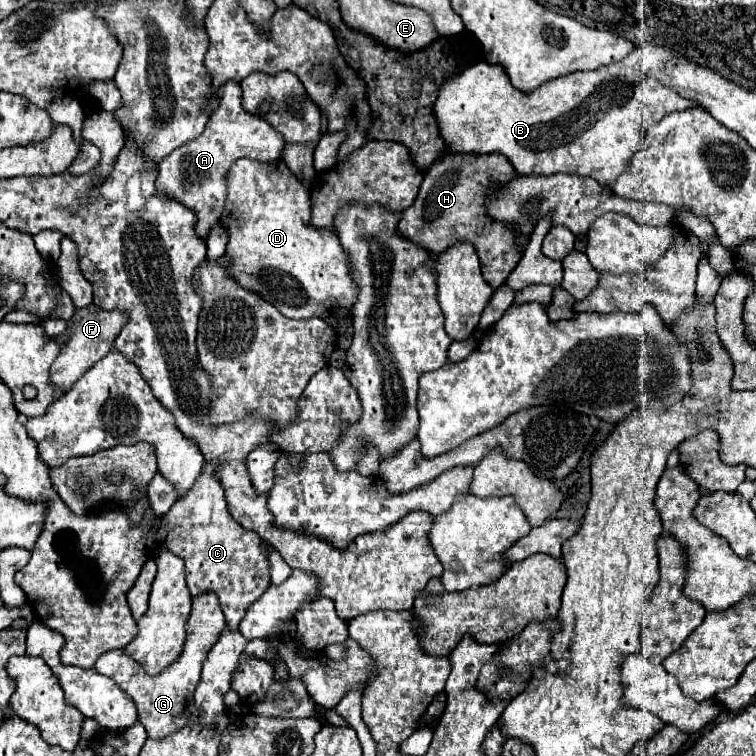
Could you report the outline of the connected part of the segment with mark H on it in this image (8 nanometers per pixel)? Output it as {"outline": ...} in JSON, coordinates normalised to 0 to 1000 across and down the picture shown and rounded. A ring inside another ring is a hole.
{"outline":[[[593,202],[585,213],[579,213],[566,229],[561,231],[561,239],[556,245],[550,266],[532,279],[532,290],[524,300],[526,311],[553,321],[558,329],[563,329],[569,337],[582,337],[590,327],[595,327],[603,316],[614,311],[622,321],[630,321],[630,332],[635,340],[635,353],[640,369],[659,382],[667,369],[677,361],[683,348],[688,345],[683,332],[683,311],[667,298],[640,284],[640,258],[646,245],[651,242],[667,242],[685,229],[675,218],[675,213],[667,205],[648,202],[648,205],[611,205],[611,202]]]}

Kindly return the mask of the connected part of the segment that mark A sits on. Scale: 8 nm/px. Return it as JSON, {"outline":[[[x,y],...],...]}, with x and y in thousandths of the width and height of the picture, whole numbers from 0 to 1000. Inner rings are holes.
{"outline":[[[312,107],[296,110],[296,115],[288,118],[288,131],[291,139],[275,157],[270,176],[243,194],[228,200],[228,205],[222,205],[217,216],[209,218],[212,226],[206,234],[209,255],[233,263],[259,284],[257,303],[267,319],[275,316],[278,303],[291,292],[299,263],[296,229],[302,221],[317,208],[331,208],[339,213],[370,213],[378,192],[376,181],[368,179],[354,160],[323,147],[320,120]]]}

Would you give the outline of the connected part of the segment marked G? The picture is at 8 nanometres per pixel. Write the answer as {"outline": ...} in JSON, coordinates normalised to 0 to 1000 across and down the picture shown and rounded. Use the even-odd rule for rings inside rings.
{"outline":[[[272,782],[270,787],[254,790],[254,813],[249,819],[249,840],[241,858],[241,866],[235,874],[230,874],[225,882],[220,882],[212,893],[196,893],[188,888],[188,882],[169,866],[161,864],[161,858],[143,861],[138,869],[130,872],[127,888],[135,893],[143,893],[153,901],[153,906],[177,927],[183,938],[183,954],[190,959],[198,978],[217,978],[225,970],[241,964],[249,954],[249,935],[257,922],[257,911],[265,898],[267,880],[272,874],[272,866],[278,856],[288,848],[291,837],[296,835],[299,821],[294,813],[294,806],[288,800],[286,787]]]}

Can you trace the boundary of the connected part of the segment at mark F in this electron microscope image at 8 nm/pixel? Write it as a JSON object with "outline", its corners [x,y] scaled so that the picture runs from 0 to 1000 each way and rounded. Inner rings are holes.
{"outline":[[[124,401],[108,409],[101,409],[98,419],[90,427],[90,448],[82,454],[79,470],[69,480],[66,488],[66,507],[69,512],[79,517],[90,517],[127,478],[140,472],[140,467],[148,462],[153,443],[167,427],[167,417],[159,411],[138,411],[127,406]]]}

